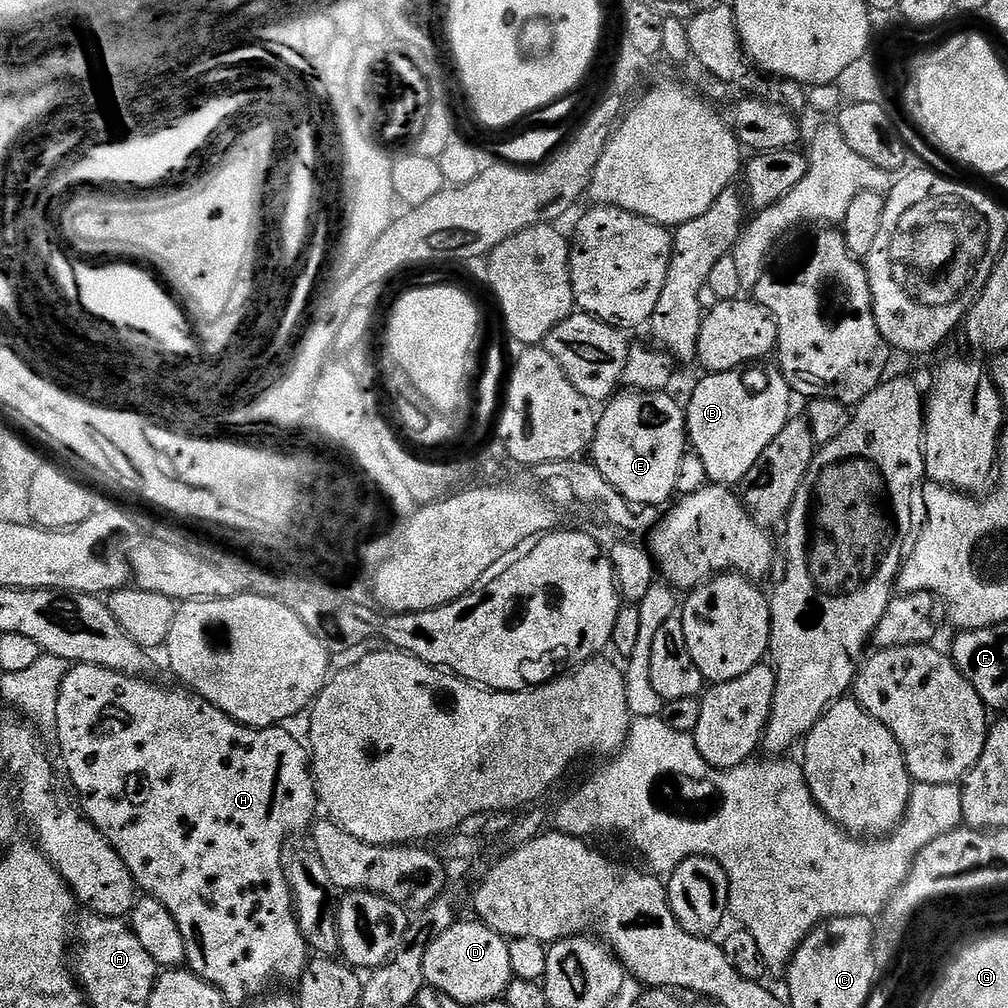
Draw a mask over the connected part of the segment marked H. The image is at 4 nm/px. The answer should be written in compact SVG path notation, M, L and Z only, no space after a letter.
M72 664L58 690L58 722L54 739L60 743L60 756L80 795L79 803L84 815L107 838L110 846L118 850L118 858L126 862L126 870L130 870L135 878L137 889L162 902L162 906L174 914L174 922L178 922L178 930L182 930L182 938L186 938L187 967L194 975L213 984L229 1005L247 1005L265 995L276 979L299 981L310 963L310 949L306 938L302 938L302 930L296 921L292 891L284 877L284 854L289 843L288 836L295 832L307 833L318 816L318 797L316 781L310 771L310 752L287 732L287 727L251 728L230 719L222 710L191 691L179 687L163 688L150 681L148 678L127 676L93 664Z

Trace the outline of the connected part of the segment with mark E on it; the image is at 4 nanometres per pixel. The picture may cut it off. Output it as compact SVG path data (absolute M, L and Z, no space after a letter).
M621 391L603 405L596 421L590 460L633 506L664 506L677 495L678 466L686 451L686 412L681 401L668 395L672 394Z

